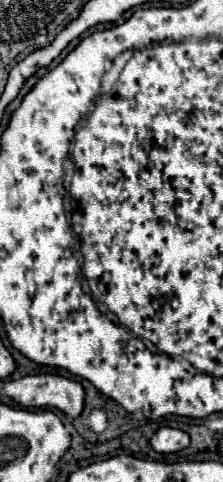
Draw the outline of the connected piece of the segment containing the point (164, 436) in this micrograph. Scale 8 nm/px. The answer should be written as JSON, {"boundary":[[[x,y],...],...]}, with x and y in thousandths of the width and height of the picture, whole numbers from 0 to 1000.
{"boundary":[[[722,886],[677,907],[677,927],[713,940],[785,940],[848,923],[848,902],[812,890]]]}

